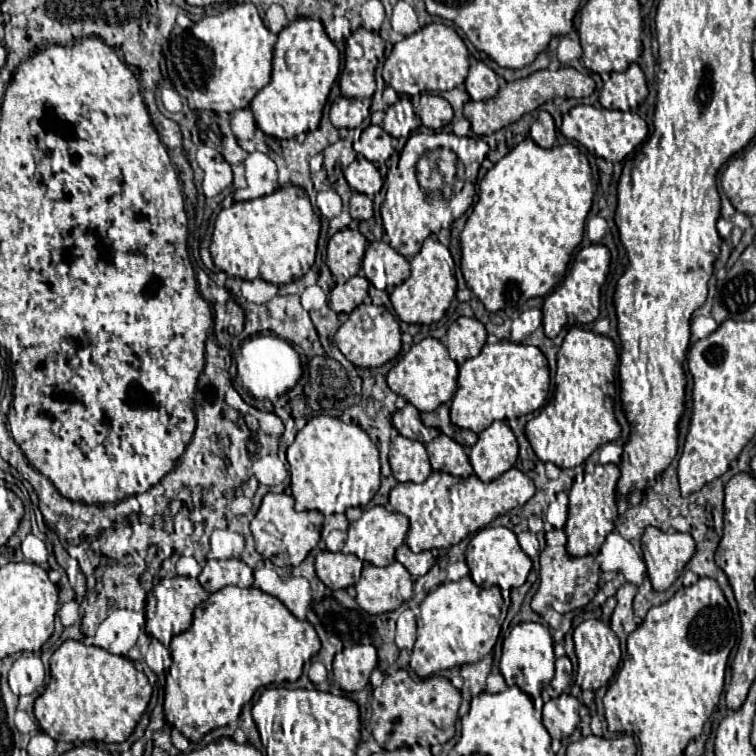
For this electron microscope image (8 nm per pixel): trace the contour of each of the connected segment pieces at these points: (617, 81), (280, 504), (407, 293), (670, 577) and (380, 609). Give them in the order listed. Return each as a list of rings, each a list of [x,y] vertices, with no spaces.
[[[632,63],[625,72],[610,74],[599,93],[599,102],[606,109],[636,112],[646,96],[648,88],[645,75],[638,64]]]
[[[268,492],[260,504],[260,510],[250,522],[250,530],[256,540],[256,550],[266,556],[274,566],[298,566],[318,544],[322,522],[324,516],[318,510],[296,512],[292,496]]]
[[[426,238],[420,252],[410,260],[412,276],[396,286],[390,294],[390,302],[400,320],[410,324],[432,324],[438,322],[448,310],[456,296],[455,263],[450,250],[436,238]]]
[[[648,526],[642,536],[642,554],[654,590],[668,590],[694,552],[696,544],[690,534],[676,530],[662,532],[660,528]]]
[[[400,562],[384,568],[364,564],[362,576],[356,582],[356,602],[368,614],[392,612],[414,596],[412,584],[412,576]]]

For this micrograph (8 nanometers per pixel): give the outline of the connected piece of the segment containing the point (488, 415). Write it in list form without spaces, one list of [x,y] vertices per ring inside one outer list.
[[[502,340],[486,344],[478,356],[468,358],[460,366],[458,390],[452,400],[450,418],[456,426],[480,434],[494,420],[510,420],[526,416],[544,406],[550,390],[548,360],[536,346]]]

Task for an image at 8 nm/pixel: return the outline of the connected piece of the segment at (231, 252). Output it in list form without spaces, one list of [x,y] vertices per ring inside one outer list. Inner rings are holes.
[[[286,186],[274,190],[268,196],[260,196],[246,202],[234,202],[230,208],[220,210],[214,224],[210,254],[216,268],[228,272],[234,278],[244,278],[244,280],[262,278],[270,284],[280,286],[302,278],[310,270],[316,258],[318,234],[320,234],[320,218],[312,210],[308,194],[300,186]]]

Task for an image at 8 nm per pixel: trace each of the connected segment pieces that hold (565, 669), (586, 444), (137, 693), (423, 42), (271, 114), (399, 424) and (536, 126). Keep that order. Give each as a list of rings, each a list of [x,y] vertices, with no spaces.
[[[562,656],[556,660],[556,674],[554,674],[554,680],[550,682],[550,686],[554,688],[556,694],[562,694],[564,688],[570,684],[570,678],[572,678],[572,664],[566,656]]]
[[[570,328],[560,350],[558,350],[558,372],[556,372],[556,390],[552,400],[540,410],[536,418],[526,424],[526,436],[532,444],[532,450],[542,462],[552,462],[560,468],[574,468],[580,466],[598,446],[616,440],[622,432],[616,414],[616,366],[618,366],[618,352],[614,342],[608,336],[596,334],[588,328]]]
[[[66,640],[50,658],[50,682],[46,684],[46,690],[36,698],[34,714],[40,728],[56,742],[58,740],[72,744],[84,740],[124,742],[134,732],[134,726],[144,714],[150,696],[152,696],[152,686],[148,684],[146,674],[142,670],[136,670],[130,658],[110,654],[92,644],[86,646],[84,642],[78,640]]]
[[[428,24],[416,34],[402,38],[394,44],[392,54],[386,57],[382,76],[388,86],[398,94],[424,94],[424,92],[444,92],[460,86],[466,80],[469,70],[469,53],[464,40],[452,26]]]
[[[296,18],[282,28],[274,46],[272,80],[250,102],[258,128],[280,140],[316,130],[330,88],[340,75],[340,60],[338,48],[332,44],[318,18]]]
[[[406,404],[402,410],[396,410],[392,414],[394,418],[394,428],[404,436],[404,438],[410,438],[410,440],[416,440],[416,442],[430,442],[434,440],[436,436],[440,436],[440,430],[436,428],[426,428],[420,420],[420,412],[412,406],[412,404]]]
[[[540,112],[538,120],[532,124],[532,140],[542,148],[552,148],[556,142],[556,126],[548,112]]]

